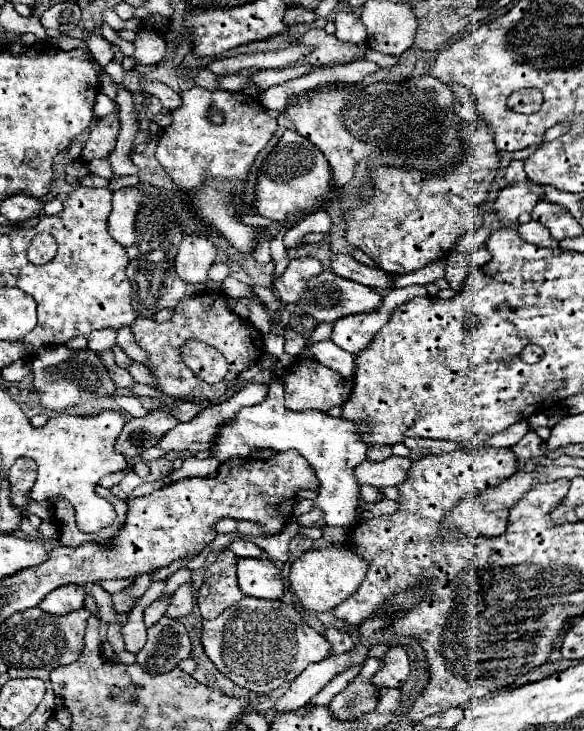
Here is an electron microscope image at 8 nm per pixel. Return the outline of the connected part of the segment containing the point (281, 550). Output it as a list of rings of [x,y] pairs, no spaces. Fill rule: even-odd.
[[[290,520],[290,524],[276,536],[270,538],[254,538],[254,542],[272,558],[278,562],[286,562],[288,560],[288,542],[296,536],[298,532],[298,522]]]

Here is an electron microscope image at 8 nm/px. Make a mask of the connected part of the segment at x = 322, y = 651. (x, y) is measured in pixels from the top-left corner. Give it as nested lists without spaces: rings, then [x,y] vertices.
[[[242,598],[236,606],[224,610],[218,618],[206,620],[202,646],[216,668],[238,686],[266,694],[292,682],[308,664],[330,654],[332,644],[294,612],[294,606],[280,600]]]

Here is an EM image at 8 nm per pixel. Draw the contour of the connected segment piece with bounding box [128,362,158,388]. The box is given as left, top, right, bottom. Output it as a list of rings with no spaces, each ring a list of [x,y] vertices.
[[[134,362],[134,364],[130,364],[128,366],[128,372],[136,378],[136,382],[140,382],[140,384],[148,384],[148,386],[152,386],[154,388],[154,384],[158,384],[158,378],[150,372],[150,368],[148,366],[144,366],[144,364],[138,364],[138,362]]]

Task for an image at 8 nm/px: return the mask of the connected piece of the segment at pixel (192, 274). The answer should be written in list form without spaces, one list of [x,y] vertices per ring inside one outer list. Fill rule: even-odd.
[[[186,236],[176,254],[176,274],[190,284],[208,284],[208,270],[214,264],[216,246],[206,236]]]

